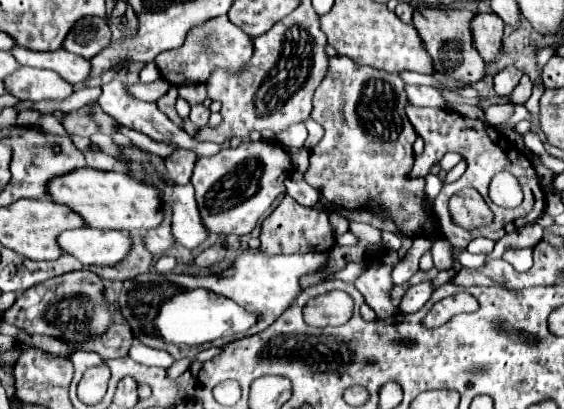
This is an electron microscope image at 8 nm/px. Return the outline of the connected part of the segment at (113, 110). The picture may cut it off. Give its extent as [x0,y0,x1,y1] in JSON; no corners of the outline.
[97,81,225,157]

